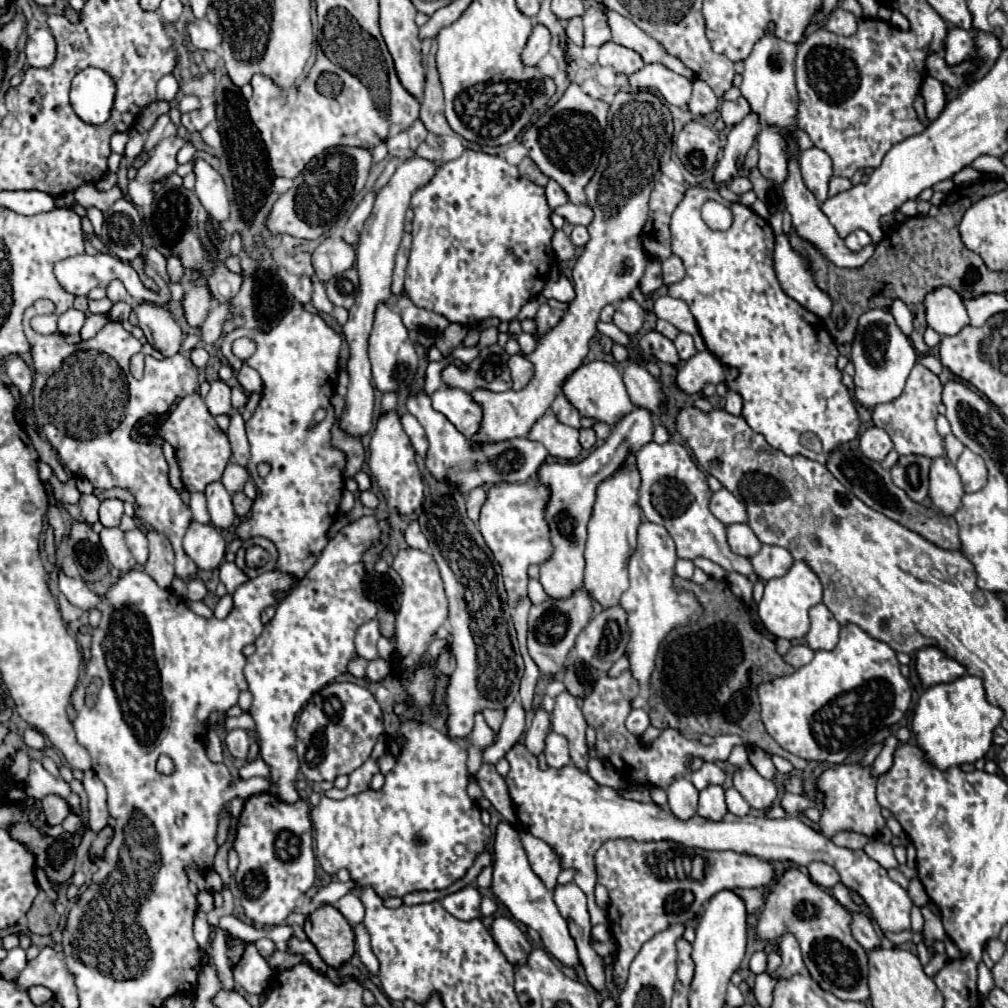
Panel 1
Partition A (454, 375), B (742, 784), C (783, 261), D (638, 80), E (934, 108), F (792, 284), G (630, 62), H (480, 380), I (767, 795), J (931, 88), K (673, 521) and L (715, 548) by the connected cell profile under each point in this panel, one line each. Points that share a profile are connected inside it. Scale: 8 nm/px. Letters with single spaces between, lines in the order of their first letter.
A H
B I
C F
D
E J
G
K L

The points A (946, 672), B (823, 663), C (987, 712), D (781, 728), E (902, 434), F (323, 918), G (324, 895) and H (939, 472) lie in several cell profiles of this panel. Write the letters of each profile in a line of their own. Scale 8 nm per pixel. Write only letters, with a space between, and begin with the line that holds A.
A
B D
C
E
F
G
H

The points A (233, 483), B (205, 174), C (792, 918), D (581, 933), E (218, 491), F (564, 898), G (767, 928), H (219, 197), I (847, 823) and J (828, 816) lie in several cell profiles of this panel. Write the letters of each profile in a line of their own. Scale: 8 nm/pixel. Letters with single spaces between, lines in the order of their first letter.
A
B H
C G
D F
E
I J

